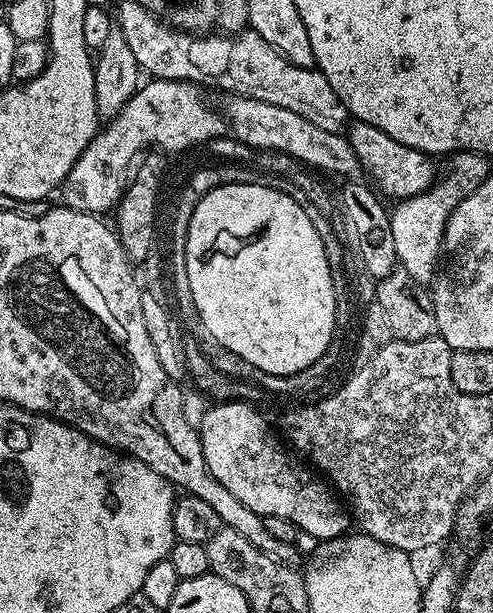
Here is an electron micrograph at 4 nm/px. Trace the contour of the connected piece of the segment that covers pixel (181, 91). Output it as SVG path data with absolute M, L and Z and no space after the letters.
M154 77L146 82L139 86L125 109L95 134L66 174L60 188L61 202L73 211L88 211L96 216L106 213L102 211L113 212L122 202L132 175L132 164L139 158L138 151L154 148L166 153L182 151L197 143L209 144L223 134L221 114L217 110L210 111L209 105L198 96L193 82L165 77Z

